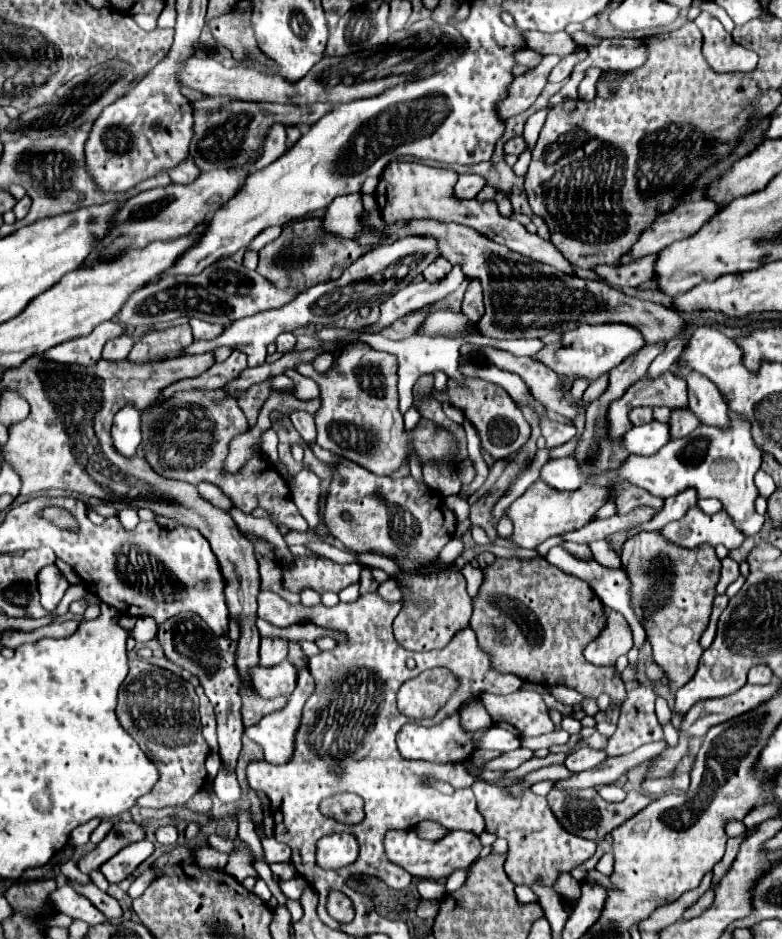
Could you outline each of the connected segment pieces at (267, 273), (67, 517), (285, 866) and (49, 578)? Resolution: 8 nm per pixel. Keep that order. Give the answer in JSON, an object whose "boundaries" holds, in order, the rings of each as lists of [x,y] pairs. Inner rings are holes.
{"boundaries":[[[[320,218],[292,220],[282,230],[280,238],[266,244],[258,252],[260,262],[256,272],[280,288],[300,286],[300,290],[340,278],[342,270],[348,268],[354,260],[358,260],[358,256],[364,254],[364,250],[360,250],[360,246],[354,246],[354,242],[332,242],[332,238],[328,238],[326,232],[316,230],[316,226],[320,226]]],[[[49,507],[43,510],[42,514],[44,517],[50,518],[56,526],[68,528],[68,530],[72,530],[72,532],[78,532],[78,524],[76,524],[74,516],[72,516],[68,510],[64,510],[64,508]]],[[[282,862],[282,864],[270,864],[270,870],[278,876],[278,880],[290,880],[292,872],[292,862]]],[[[46,566],[38,574],[38,590],[40,590],[40,602],[48,612],[54,612],[58,602],[62,600],[64,592],[68,590],[68,580],[58,570],[58,566]]]]}

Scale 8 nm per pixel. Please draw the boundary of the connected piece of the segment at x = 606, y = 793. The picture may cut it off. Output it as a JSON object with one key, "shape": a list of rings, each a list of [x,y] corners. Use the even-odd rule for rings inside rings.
{"shape":[[[604,786],[604,788],[598,788],[598,794],[606,800],[606,802],[622,802],[626,798],[626,792],[618,786]]]}

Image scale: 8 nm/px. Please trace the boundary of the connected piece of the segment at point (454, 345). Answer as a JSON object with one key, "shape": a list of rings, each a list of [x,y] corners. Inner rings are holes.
{"shape":[[[360,334],[360,342],[366,342],[372,348],[386,350],[396,354],[398,358],[398,394],[400,394],[400,414],[406,414],[412,406],[412,386],[422,374],[432,374],[434,370],[446,372],[450,378],[456,378],[458,382],[464,382],[464,376],[458,374],[458,358],[460,358],[460,346],[462,342],[458,338],[440,338],[440,336],[406,336],[402,340],[388,340],[380,334]]]}

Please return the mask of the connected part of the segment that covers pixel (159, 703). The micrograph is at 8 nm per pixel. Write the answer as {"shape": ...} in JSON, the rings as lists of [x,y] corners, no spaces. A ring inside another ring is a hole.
{"shape":[[[130,660],[130,674],[124,680],[116,708],[122,728],[138,742],[144,754],[158,768],[158,782],[138,800],[144,808],[166,808],[186,804],[208,781],[205,759],[210,752],[200,730],[198,696],[184,678],[152,666],[146,660]]]}

